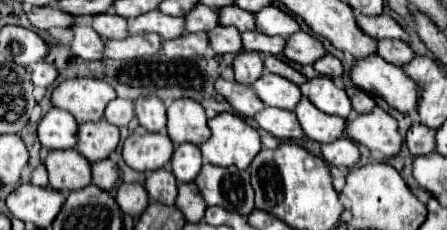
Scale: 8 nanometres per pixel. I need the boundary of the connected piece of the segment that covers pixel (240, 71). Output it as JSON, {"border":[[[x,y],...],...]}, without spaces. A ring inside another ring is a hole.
{"border":[[[242,52],[242,54],[238,54],[232,66],[234,66],[236,80],[240,84],[254,84],[264,72],[264,64],[262,64],[262,58],[260,58],[258,52]]]}

